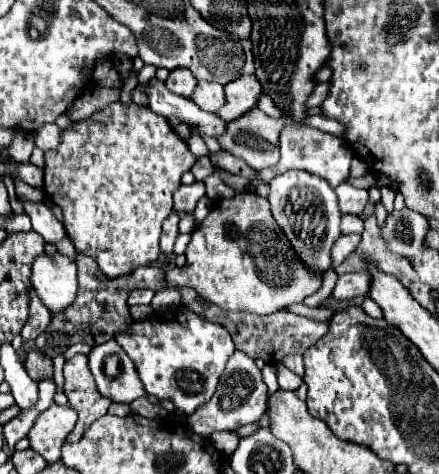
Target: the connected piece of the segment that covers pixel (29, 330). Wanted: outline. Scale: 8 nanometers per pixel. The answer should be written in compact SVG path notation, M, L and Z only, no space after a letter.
M30 288L30 302L28 302L28 320L22 328L22 338L28 342L28 340L34 340L38 334L42 334L42 330L46 330L46 326L50 324L50 312L46 310L46 306L42 304L42 300L36 296L36 292Z

